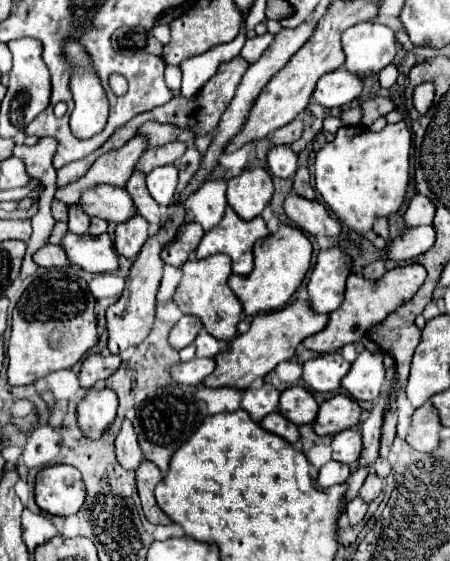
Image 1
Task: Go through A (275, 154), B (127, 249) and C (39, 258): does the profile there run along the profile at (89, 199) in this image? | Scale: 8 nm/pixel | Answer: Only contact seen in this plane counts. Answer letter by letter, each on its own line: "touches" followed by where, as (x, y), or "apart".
A: apart
B: touches (127, 220)
C: apart

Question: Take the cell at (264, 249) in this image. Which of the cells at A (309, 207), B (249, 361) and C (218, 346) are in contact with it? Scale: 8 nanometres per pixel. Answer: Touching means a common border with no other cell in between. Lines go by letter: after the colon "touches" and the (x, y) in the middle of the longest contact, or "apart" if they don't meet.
A: touches (296, 226)
B: touches (272, 310)
C: apart

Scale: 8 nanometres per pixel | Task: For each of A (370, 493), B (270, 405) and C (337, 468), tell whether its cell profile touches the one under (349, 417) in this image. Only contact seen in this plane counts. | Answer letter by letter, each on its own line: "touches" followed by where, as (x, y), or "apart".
A: apart
B: apart
C: apart

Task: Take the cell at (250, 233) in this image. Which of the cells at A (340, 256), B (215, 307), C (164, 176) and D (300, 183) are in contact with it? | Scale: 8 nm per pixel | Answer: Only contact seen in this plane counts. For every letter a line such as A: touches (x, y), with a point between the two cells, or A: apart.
A: apart
B: touches (220, 253)
C: apart
D: apart

